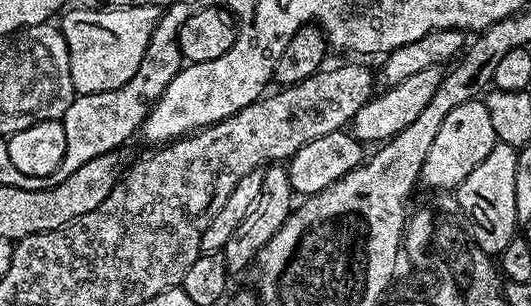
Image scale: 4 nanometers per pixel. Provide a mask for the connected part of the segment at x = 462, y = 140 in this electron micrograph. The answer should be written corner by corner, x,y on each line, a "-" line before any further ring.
481,99
469,100
464,102
464,106
456,106
456,110
444,118
444,123
428,150
428,158
424,158
421,183
434,188
430,190
457,189
458,184
464,182
464,178
468,178
468,174
472,174
472,170
484,162
484,158
488,158
488,150
492,150
496,143
496,130
492,130
492,121

